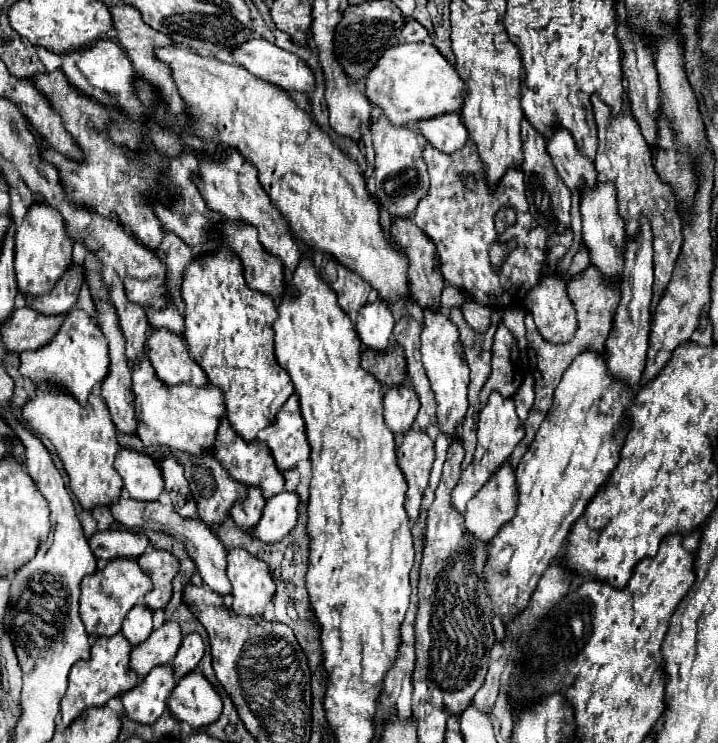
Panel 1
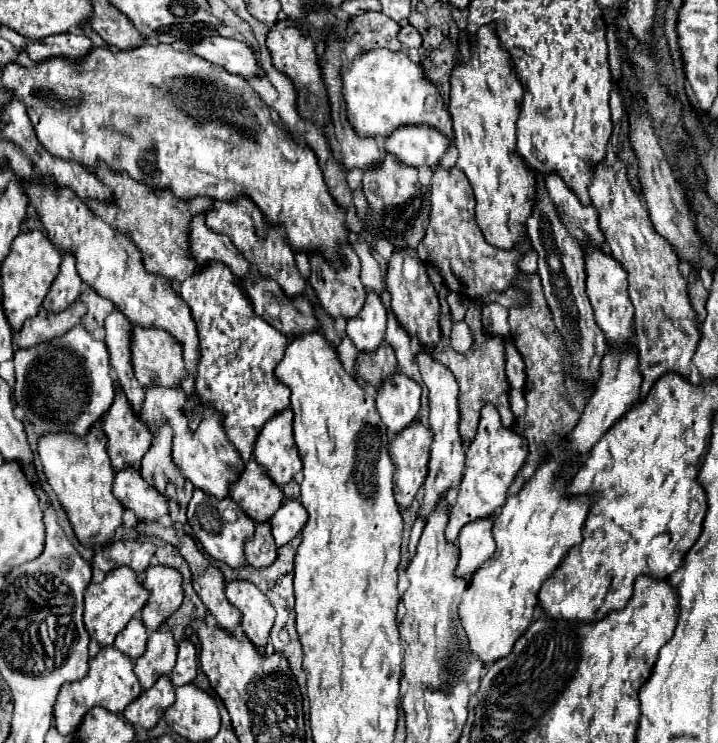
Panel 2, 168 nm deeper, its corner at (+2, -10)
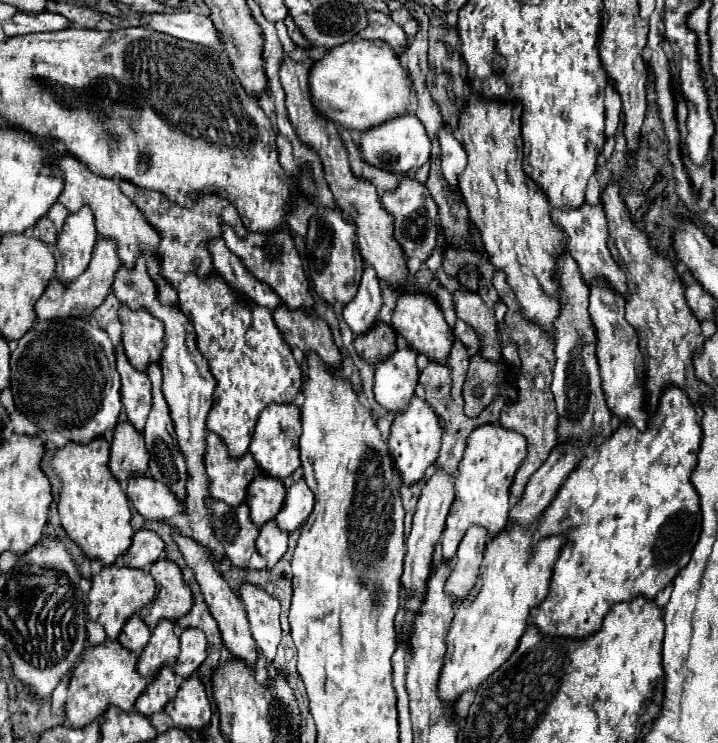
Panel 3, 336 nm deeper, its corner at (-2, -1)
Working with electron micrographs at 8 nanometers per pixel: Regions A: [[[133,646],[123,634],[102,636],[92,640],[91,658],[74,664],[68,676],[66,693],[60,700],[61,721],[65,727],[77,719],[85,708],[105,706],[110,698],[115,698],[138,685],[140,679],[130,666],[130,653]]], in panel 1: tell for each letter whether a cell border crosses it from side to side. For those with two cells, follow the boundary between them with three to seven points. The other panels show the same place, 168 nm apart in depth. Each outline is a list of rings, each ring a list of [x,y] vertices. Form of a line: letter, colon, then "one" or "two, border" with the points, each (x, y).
A: one

